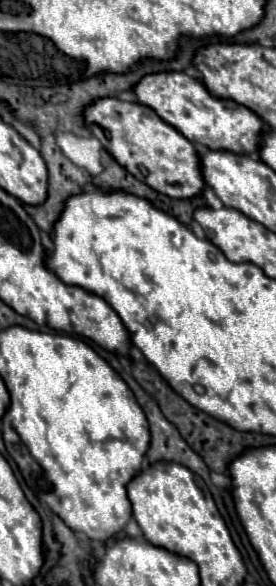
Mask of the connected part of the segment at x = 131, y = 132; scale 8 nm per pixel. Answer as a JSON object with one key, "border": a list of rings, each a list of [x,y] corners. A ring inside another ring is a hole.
{"border":[[[98,99],[84,111],[88,129],[100,139],[108,153],[136,179],[172,199],[192,199],[204,193],[202,157],[182,133],[156,115],[154,109],[120,99]]]}

